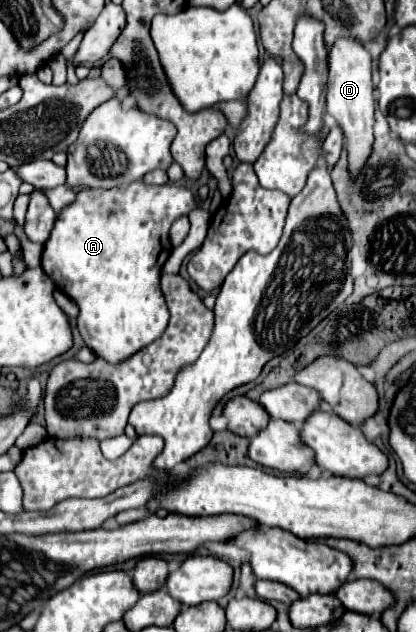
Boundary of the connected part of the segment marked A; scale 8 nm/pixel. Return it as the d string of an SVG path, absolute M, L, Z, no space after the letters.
M132 182L110 190L86 188L78 192L74 204L58 214L50 238L44 244L42 270L54 280L58 290L78 304L78 330L96 356L110 364L120 364L120 360L128 360L128 356L134 356L164 334L170 314L160 290L160 272L172 250L168 232L178 216L186 216L194 208L196 200L188 188L178 184L146 186L144 182Z

